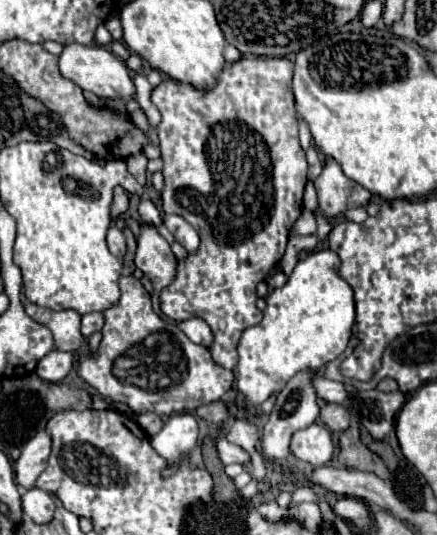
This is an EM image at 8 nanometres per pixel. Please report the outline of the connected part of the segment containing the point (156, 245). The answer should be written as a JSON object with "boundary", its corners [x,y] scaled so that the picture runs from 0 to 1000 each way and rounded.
{"boundary":[[[346,419],[323,422],[323,437],[314,445],[309,497],[346,523],[350,561],[355,561],[350,576],[364,591],[373,591],[359,572],[359,550],[368,546],[373,535],[382,535],[400,520],[405,482],[396,479],[387,456],[364,441],[355,422],[346,422]]]}

